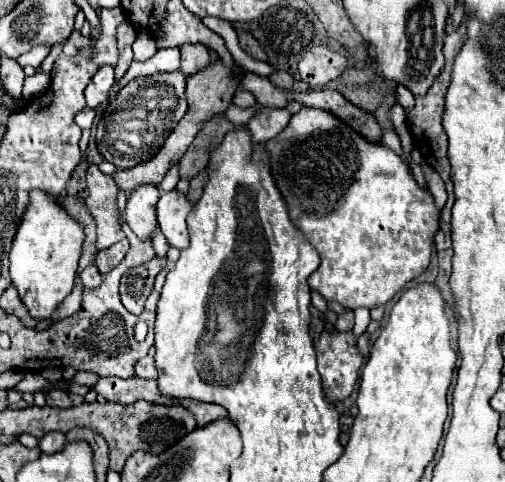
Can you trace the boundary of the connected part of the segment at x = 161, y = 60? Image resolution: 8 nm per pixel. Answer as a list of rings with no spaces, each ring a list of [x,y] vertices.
[[[172,47],[172,49],[158,49],[156,55],[144,63],[134,61],[128,69],[128,75],[118,83],[120,87],[134,79],[136,75],[154,75],[154,73],[170,73],[170,71],[178,71],[180,69],[180,47]]]

